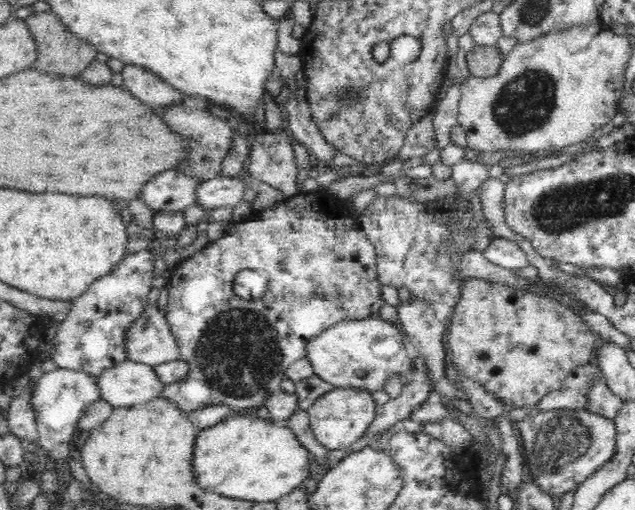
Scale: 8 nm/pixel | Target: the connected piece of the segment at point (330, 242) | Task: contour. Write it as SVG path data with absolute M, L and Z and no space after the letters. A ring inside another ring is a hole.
M317 189L314 192L299 193L292 197L285 198L268 209L262 209L257 218L246 218L235 226L235 232L227 233L225 236L208 243L192 257L184 260L174 259L173 273L166 282L164 288L168 290L169 298L167 304L167 321L171 325L171 331L178 338L181 345L183 361L189 363L189 376L181 382L174 382L166 385L162 392L162 397L175 405L183 413L191 414L195 410L211 405L227 405L233 410L243 410L251 407L261 407L267 397L280 389L279 384L286 378L286 370L290 364L298 361L307 354L309 341L324 330L331 328L341 321L351 321L352 319L364 319L377 315L377 312L387 306L387 300L383 296L383 283L379 281L379 271L377 270L377 251L375 245L371 243L369 235L362 229L360 218L355 218L348 207L348 200L335 197L335 194L327 190ZM241 270L254 270L266 278L266 289L261 298L257 300L247 300L235 293L235 278Z

